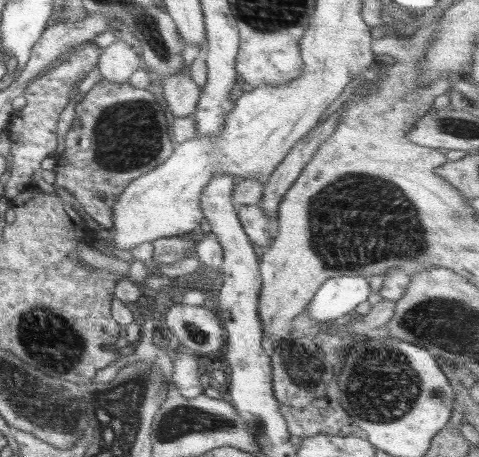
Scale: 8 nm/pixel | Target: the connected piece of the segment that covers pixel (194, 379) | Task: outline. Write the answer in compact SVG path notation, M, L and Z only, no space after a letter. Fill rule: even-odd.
M172 343L167 349L174 361L171 381L177 387L179 393L186 398L197 397L204 393L200 384L200 375L197 374L197 364L200 356L177 352L176 345Z

